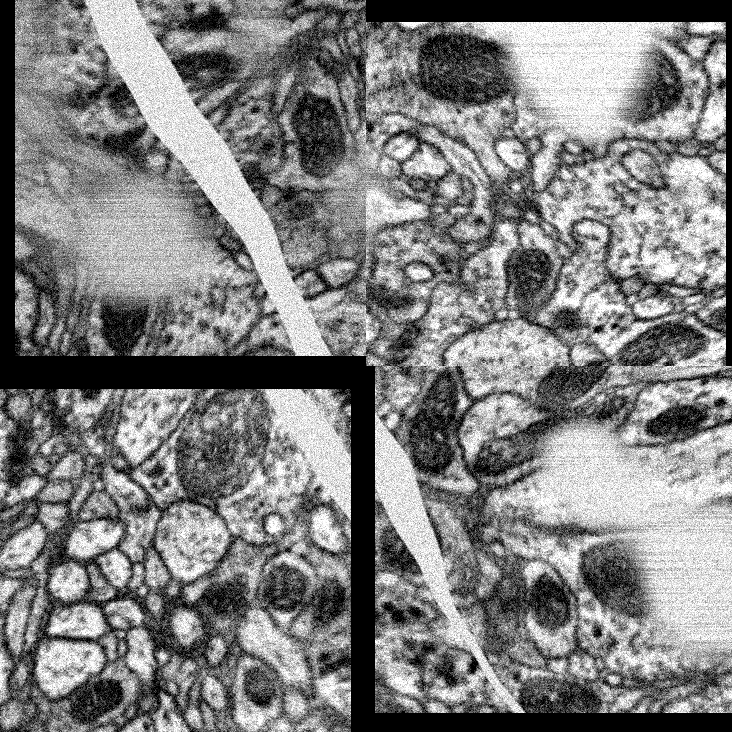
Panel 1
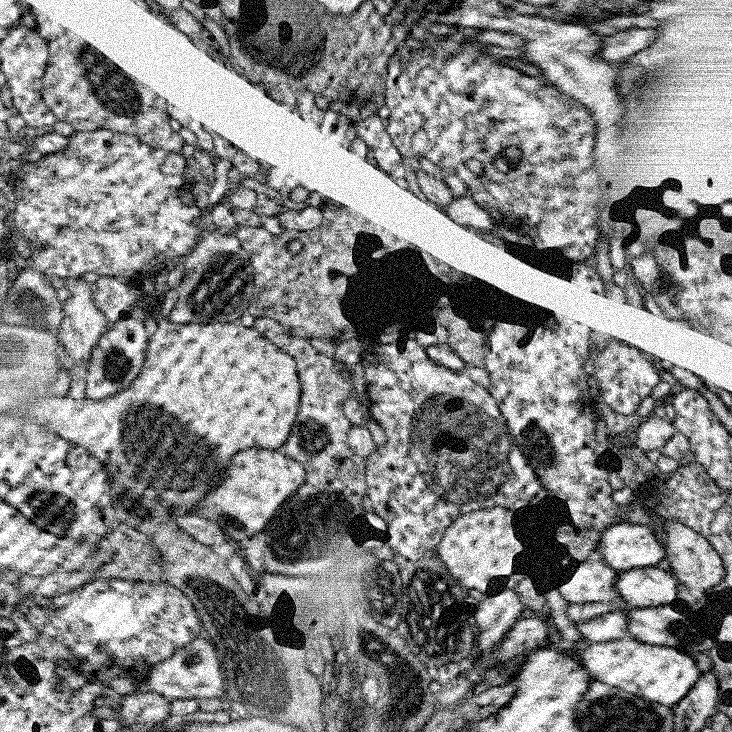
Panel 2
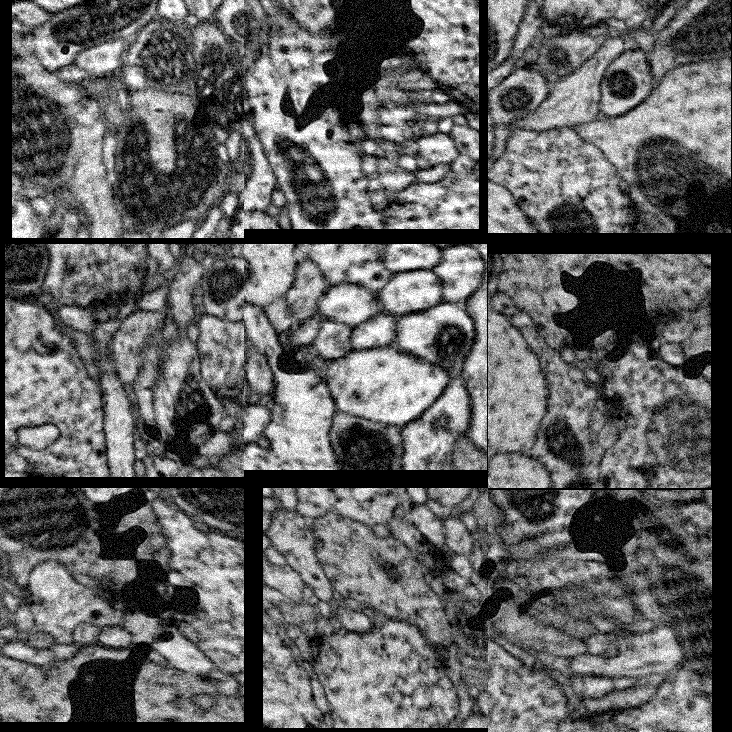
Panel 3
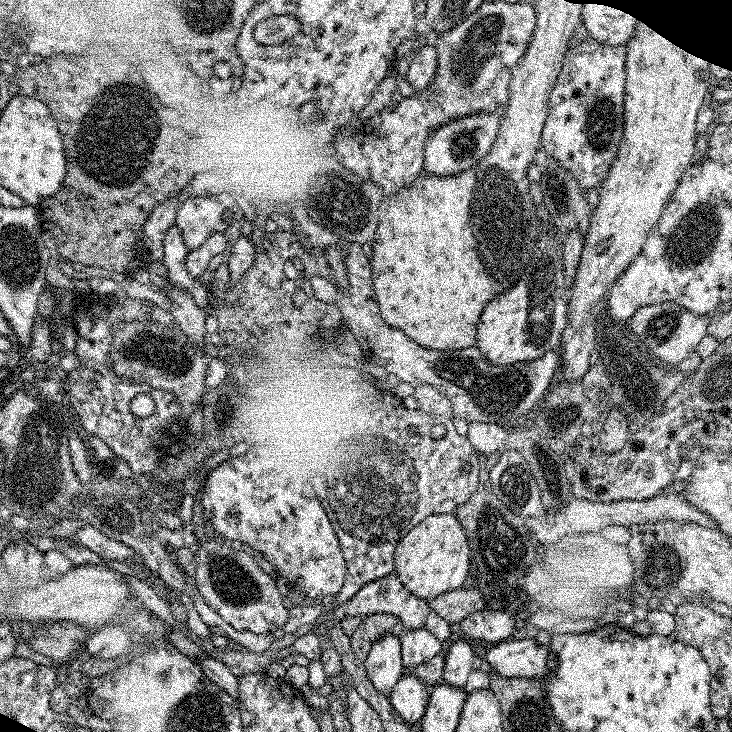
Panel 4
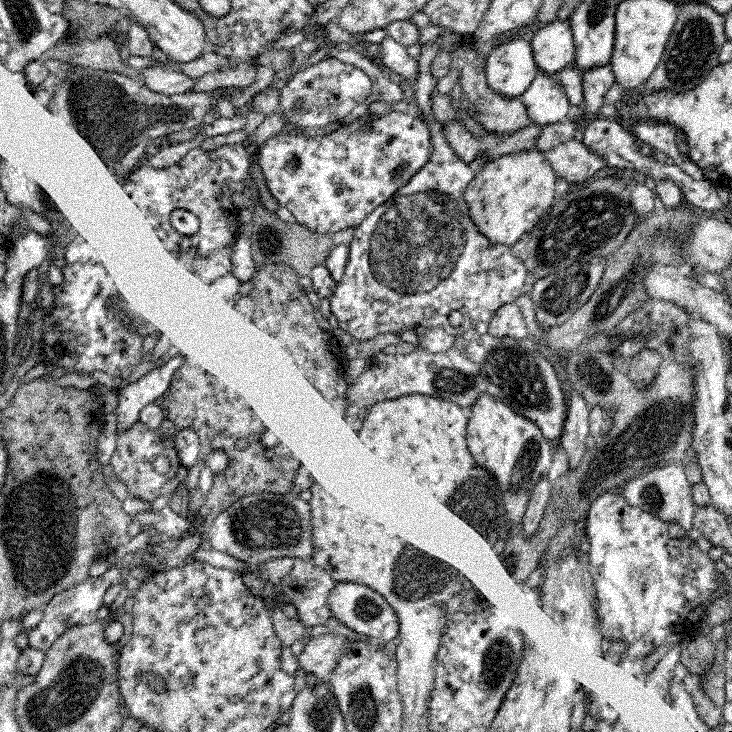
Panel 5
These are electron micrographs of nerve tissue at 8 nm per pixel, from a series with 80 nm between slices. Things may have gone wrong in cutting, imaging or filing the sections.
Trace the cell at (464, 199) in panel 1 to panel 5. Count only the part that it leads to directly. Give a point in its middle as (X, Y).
(137, 446)

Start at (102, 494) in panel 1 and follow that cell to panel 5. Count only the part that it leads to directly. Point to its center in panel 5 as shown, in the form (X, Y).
(496, 111)

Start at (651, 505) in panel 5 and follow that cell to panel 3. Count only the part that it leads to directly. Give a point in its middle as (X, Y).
(656, 653)

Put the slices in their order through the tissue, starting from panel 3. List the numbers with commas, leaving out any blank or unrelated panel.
3, 2, 5, 4, 1

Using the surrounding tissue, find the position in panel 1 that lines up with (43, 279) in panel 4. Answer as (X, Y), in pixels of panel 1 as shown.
(341, 11)

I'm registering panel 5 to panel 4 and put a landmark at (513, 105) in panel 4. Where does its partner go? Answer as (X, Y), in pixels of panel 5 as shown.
(409, 650)

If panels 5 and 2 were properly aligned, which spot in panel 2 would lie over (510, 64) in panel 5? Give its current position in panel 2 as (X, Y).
(629, 546)

